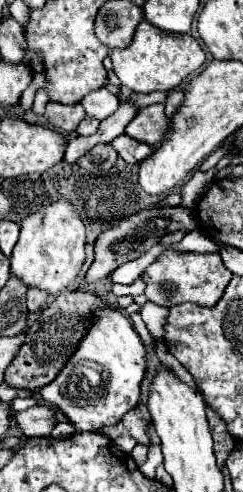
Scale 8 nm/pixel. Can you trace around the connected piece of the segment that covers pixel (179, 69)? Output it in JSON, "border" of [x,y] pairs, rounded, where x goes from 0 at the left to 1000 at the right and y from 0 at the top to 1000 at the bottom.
{"border":[[[601,41],[551,65],[551,81],[510,102],[453,106],[469,146],[510,179],[535,179],[568,191],[617,191],[638,185],[700,185],[741,175],[774,150],[831,138],[848,110],[815,81],[790,69],[716,69],[675,65]]]}

